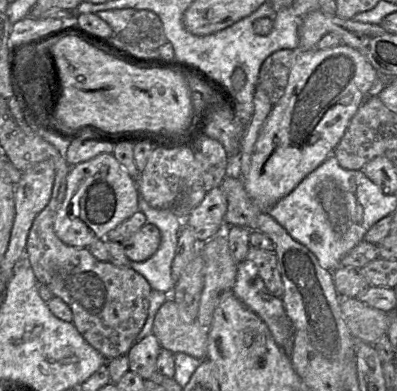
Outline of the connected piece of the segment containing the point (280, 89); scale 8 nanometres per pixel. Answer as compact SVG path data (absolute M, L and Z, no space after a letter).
M281 49L269 55L259 71L259 85L267 93L272 105L283 96L297 50Z

